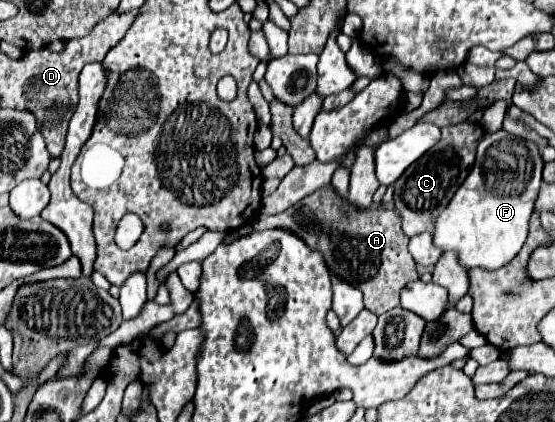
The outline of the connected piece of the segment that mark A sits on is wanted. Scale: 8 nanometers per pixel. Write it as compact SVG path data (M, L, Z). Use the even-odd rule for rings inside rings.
M330 184L302 198L282 214L260 214L252 222L252 228L288 228L298 234L310 248L324 254L330 272L340 274L362 290L364 306L374 314L396 308L400 304L400 290L418 278L416 262L408 252L408 236L400 228L400 214L384 206L378 206L376 210L368 208L368 212L356 210L346 198L340 198ZM342 210L348 210L348 218L342 216Z

